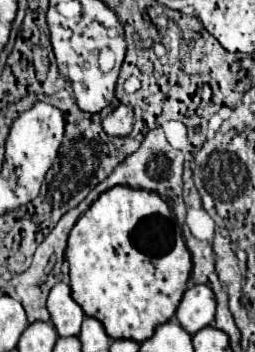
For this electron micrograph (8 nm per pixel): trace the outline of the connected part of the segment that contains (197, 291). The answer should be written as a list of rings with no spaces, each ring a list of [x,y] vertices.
[[[193,285],[185,291],[177,309],[177,321],[195,335],[199,329],[209,327],[215,321],[217,299],[209,285]]]

